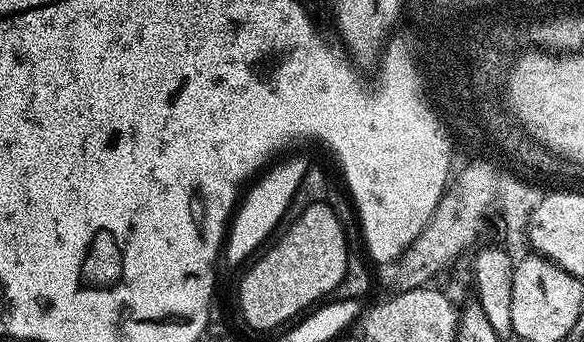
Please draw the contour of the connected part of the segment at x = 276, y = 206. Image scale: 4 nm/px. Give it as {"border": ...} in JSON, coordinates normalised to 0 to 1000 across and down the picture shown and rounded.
{"border":[[[503,450],[497,462],[476,477],[469,491],[461,488],[425,553],[409,608],[402,617],[394,649],[387,711],[384,719],[384,760],[394,772],[420,769],[428,746],[449,708],[462,693],[462,678],[478,652],[479,637],[498,594],[507,550],[521,506],[529,497],[531,468],[517,450]]]}

